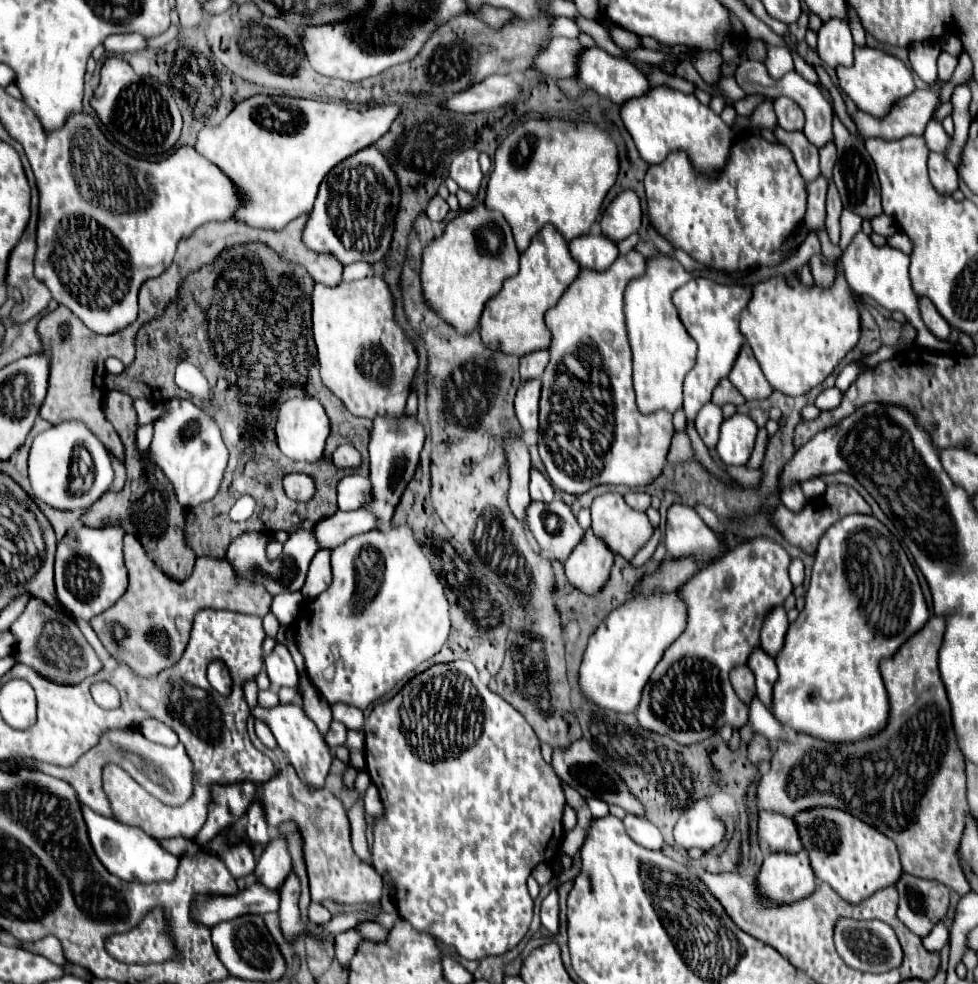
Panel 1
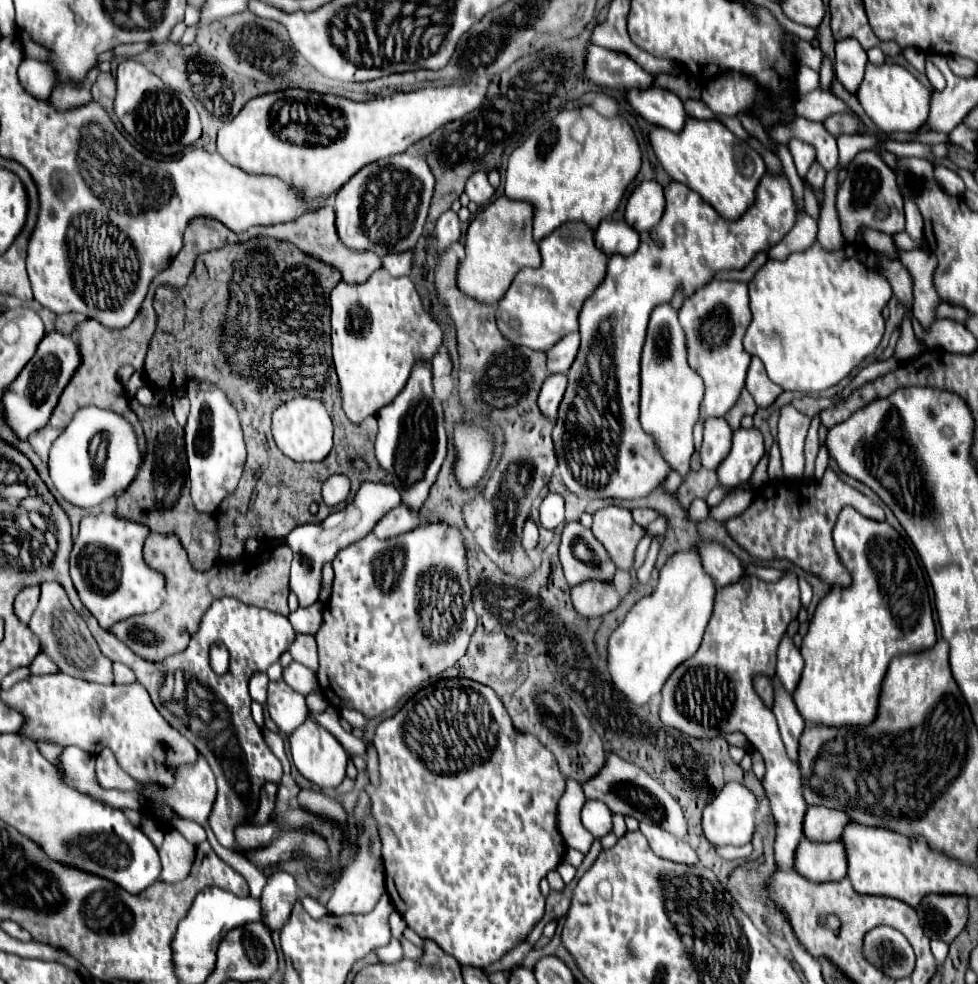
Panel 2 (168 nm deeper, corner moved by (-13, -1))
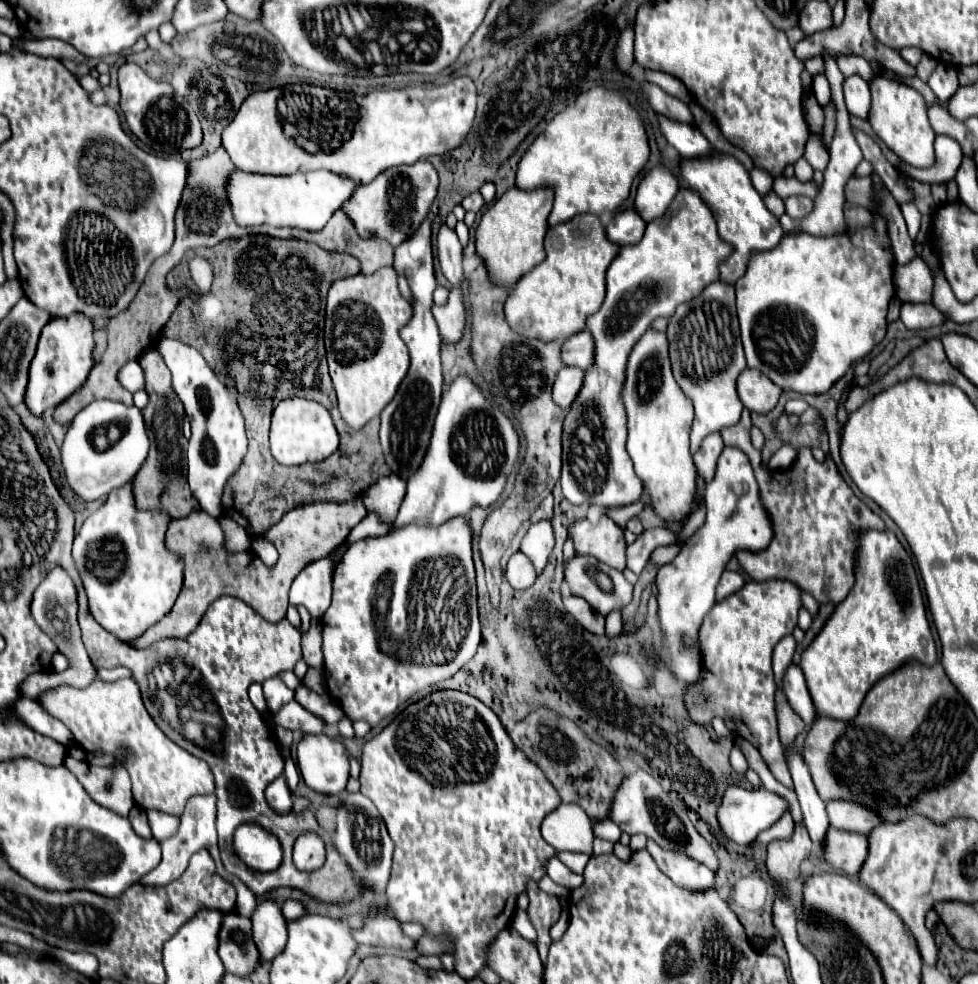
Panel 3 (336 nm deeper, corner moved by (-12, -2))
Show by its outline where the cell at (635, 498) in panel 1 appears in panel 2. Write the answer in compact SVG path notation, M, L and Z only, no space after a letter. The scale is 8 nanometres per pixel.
M634 509L632 511L632 515L634 515L634 521L638 523L638 525L642 525L642 527L648 527L658 515L652 511L652 509Z

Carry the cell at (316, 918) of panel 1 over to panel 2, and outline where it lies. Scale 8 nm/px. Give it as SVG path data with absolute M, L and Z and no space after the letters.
M302 897L302 903L304 903L304 909L314 917L314 919L322 919L328 911L326 911L326 907L322 905L322 903L318 903L316 899L312 899L312 897Z

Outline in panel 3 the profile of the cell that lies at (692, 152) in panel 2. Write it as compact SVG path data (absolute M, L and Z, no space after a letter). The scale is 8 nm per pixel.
M717 152L717 156L711 156L707 160L683 160L681 176L689 188L697 190L709 204L717 220L719 238L733 246L733 254L719 264L719 282L735 284L743 276L751 252L775 248L783 238L783 228L779 220L767 210L759 192L753 188L747 170L733 156Z

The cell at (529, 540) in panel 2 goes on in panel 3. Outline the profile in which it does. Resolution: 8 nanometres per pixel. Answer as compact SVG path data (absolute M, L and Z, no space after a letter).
M515 552L507 562L505 580L511 584L513 590L527 590L535 582L535 570L527 560L527 556L523 558L521 552Z

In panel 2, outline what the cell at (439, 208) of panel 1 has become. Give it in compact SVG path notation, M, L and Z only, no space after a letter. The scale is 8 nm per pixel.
M448 209L440 215L438 223L436 223L436 231L438 231L438 243L440 243L440 251L446 251L450 247L450 243L460 239L460 219L458 213Z

